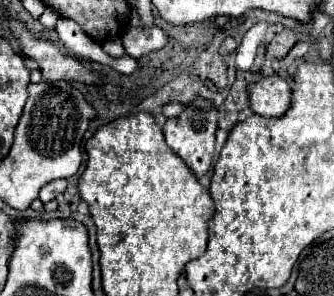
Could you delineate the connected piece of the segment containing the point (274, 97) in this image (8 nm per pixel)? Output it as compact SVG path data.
M269 75L249 85L251 111L265 117L279 117L289 107L291 83L279 75Z

